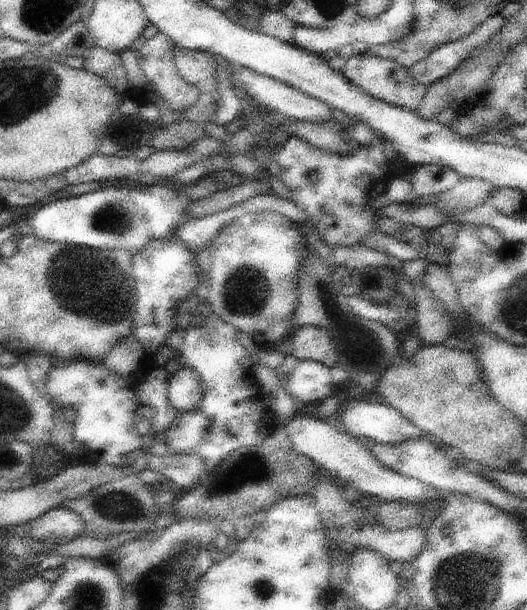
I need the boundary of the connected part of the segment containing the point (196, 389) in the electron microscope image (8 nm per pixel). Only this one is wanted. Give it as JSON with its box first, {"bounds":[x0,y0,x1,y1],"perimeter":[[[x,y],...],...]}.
{"bounds":[168,364,206,412],"perimeter":[[[186,364],[180,366],[171,376],[168,382],[170,404],[178,412],[196,410],[206,394],[200,372]]]}

